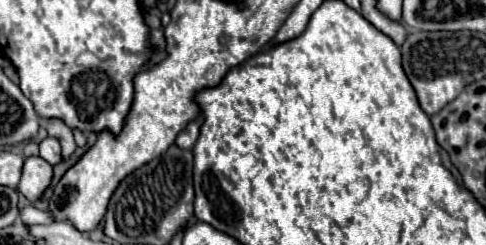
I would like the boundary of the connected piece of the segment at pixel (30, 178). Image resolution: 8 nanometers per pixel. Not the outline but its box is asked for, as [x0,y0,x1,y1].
[19,156,53,202]

